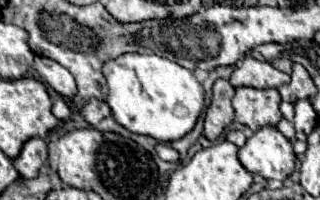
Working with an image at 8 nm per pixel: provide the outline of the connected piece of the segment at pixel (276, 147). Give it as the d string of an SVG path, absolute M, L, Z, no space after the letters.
M270 125L258 129L240 149L238 157L250 173L258 173L264 179L284 181L296 167L292 143Z

